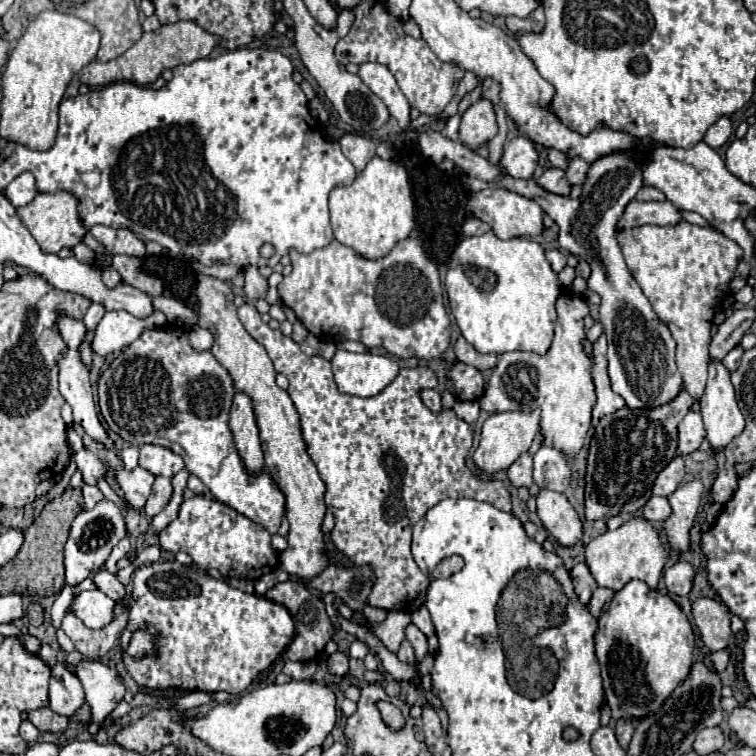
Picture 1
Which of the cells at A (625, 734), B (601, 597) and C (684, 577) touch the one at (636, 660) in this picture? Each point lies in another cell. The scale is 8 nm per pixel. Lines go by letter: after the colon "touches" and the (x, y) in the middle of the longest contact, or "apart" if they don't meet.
A: touches (625, 719)
B: touches (608, 605)
C: touches (670, 594)

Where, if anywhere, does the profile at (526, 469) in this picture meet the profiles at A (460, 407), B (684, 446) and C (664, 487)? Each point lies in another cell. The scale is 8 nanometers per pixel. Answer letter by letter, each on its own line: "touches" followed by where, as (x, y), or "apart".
A: apart
B: apart
C: apart

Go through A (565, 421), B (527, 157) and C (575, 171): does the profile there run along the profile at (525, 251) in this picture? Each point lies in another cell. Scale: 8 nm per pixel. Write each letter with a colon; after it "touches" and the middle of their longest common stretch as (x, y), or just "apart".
A: touches (552, 337)
B: apart
C: apart

